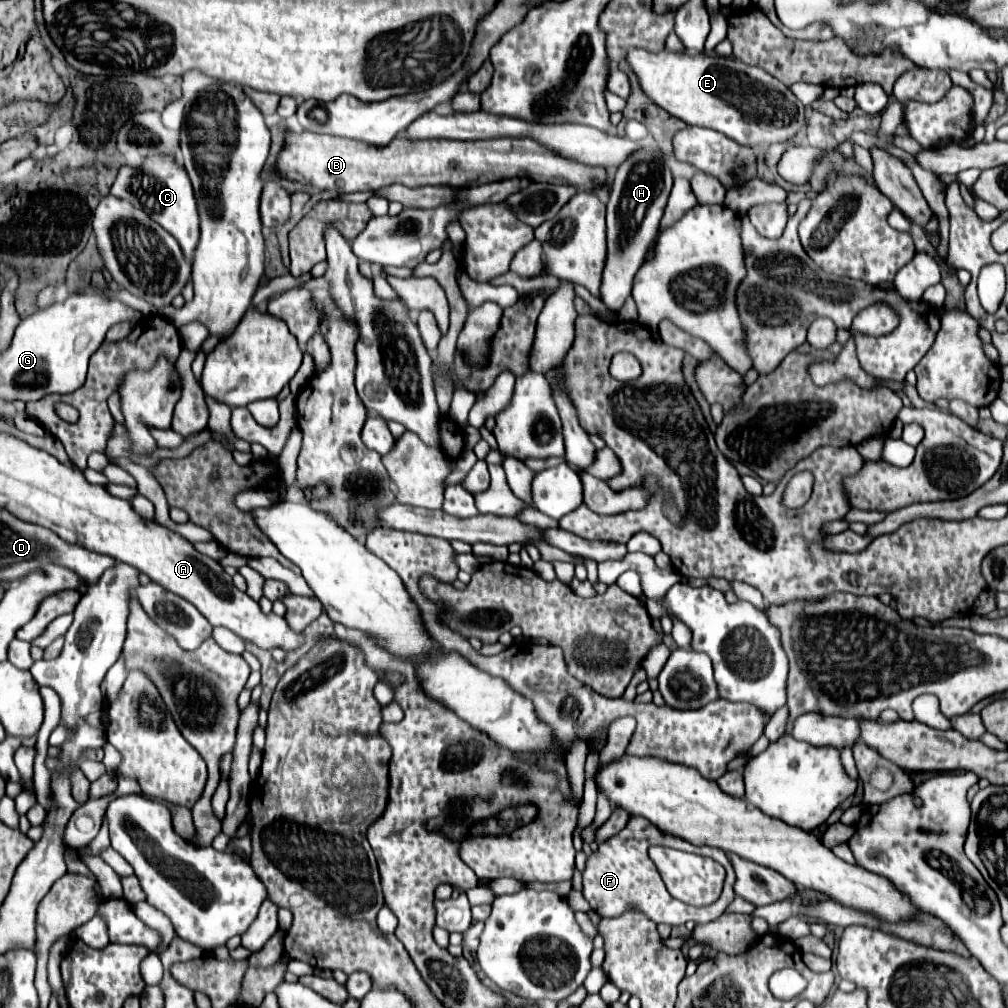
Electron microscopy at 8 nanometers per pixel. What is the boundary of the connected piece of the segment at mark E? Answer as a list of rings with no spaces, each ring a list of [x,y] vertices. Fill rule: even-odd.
[[[629,49],[625,61],[639,79],[643,93],[661,109],[687,125],[715,129],[739,145],[779,143],[805,125],[805,105],[787,85],[759,67],[707,53],[673,53]]]

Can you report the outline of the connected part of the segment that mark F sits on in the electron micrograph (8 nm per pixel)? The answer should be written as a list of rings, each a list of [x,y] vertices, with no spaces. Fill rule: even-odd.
[[[631,815],[627,825],[617,835],[613,835],[607,843],[599,845],[599,851],[587,859],[587,867],[583,873],[583,895],[589,901],[591,909],[595,913],[599,913],[601,917],[619,917],[621,913],[635,909],[635,911],[643,913],[645,917],[649,917],[653,923],[685,925],[687,921],[709,923],[709,921],[717,919],[735,897],[733,883],[735,883],[735,873],[733,873],[733,867],[731,867],[725,851],[713,849],[709,845],[689,845],[689,841],[681,841],[681,839],[673,837],[671,833],[661,833],[661,829],[657,829],[657,825],[653,825],[651,821],[645,821],[645,817],[633,817]],[[653,845],[671,847],[671,849],[679,849],[679,851],[697,853],[703,857],[717,859],[717,863],[721,863],[727,871],[721,897],[713,905],[707,905],[707,907],[691,907],[687,903],[673,899],[669,895],[657,867],[653,865],[653,861],[647,853],[649,847],[653,847]]]

